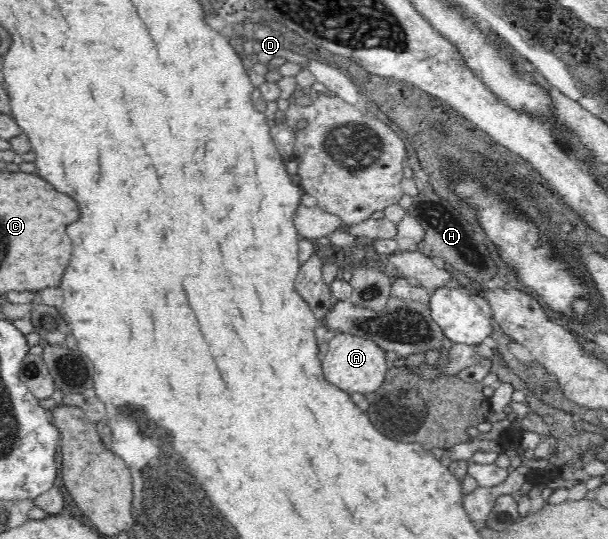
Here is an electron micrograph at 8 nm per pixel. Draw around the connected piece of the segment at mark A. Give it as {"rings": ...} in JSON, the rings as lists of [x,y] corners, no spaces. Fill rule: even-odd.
{"rings":[[[336,330],[335,336],[327,342],[327,353],[322,359],[322,370],[329,382],[343,388],[345,392],[350,394],[360,392],[366,395],[377,390],[385,379],[388,370],[385,353],[386,351],[369,337]]]}

